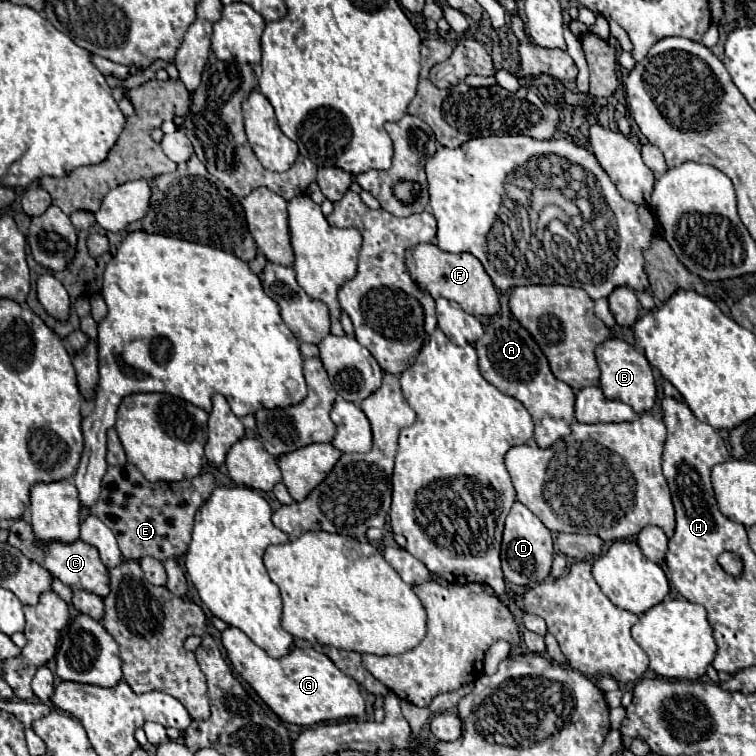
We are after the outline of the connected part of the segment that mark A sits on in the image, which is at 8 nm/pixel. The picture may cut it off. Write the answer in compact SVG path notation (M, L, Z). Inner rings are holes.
M495 315L487 323L483 335L475 341L475 349L483 377L499 391L519 399L533 417L535 443L539 447L551 447L557 439L571 433L575 393L551 373L545 353L541 353L537 341L529 337L529 331L515 317Z

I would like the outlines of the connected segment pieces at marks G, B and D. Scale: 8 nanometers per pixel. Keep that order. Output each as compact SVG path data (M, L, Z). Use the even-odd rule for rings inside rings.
M227 627L221 643L235 671L279 715L281 721L293 725L315 725L321 721L365 715L365 699L357 681L337 669L325 653L315 651L313 647L293 645L285 657L273 659L237 627Z
M607 339L597 345L595 349L597 363L601 367L601 391L605 393L607 399L623 401L635 409L635 413L645 413L655 405L657 399L657 389L655 389L655 377L653 377L653 367L649 365L647 357L639 353L635 347L621 339Z
M517 501L507 515L505 531L503 531L501 565L503 565L505 579L513 585L525 585L525 587L533 583L543 583L551 573L551 563L553 563L551 531L541 523L537 515L533 515L525 505Z

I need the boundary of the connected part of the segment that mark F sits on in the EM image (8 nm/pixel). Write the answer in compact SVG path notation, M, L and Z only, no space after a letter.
M415 245L407 249L407 269L419 287L425 287L433 299L445 297L457 301L471 315L495 315L499 311L499 297L491 277L481 269L481 261L471 253L445 253L437 245Z

